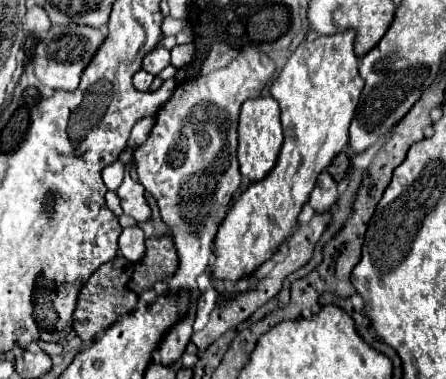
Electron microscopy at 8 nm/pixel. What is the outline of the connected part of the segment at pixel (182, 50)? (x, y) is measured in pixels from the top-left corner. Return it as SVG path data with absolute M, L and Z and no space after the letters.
M187 43L187 45L175 45L171 49L171 65L175 65L177 69L181 69L183 65L187 65L195 55L195 45Z

